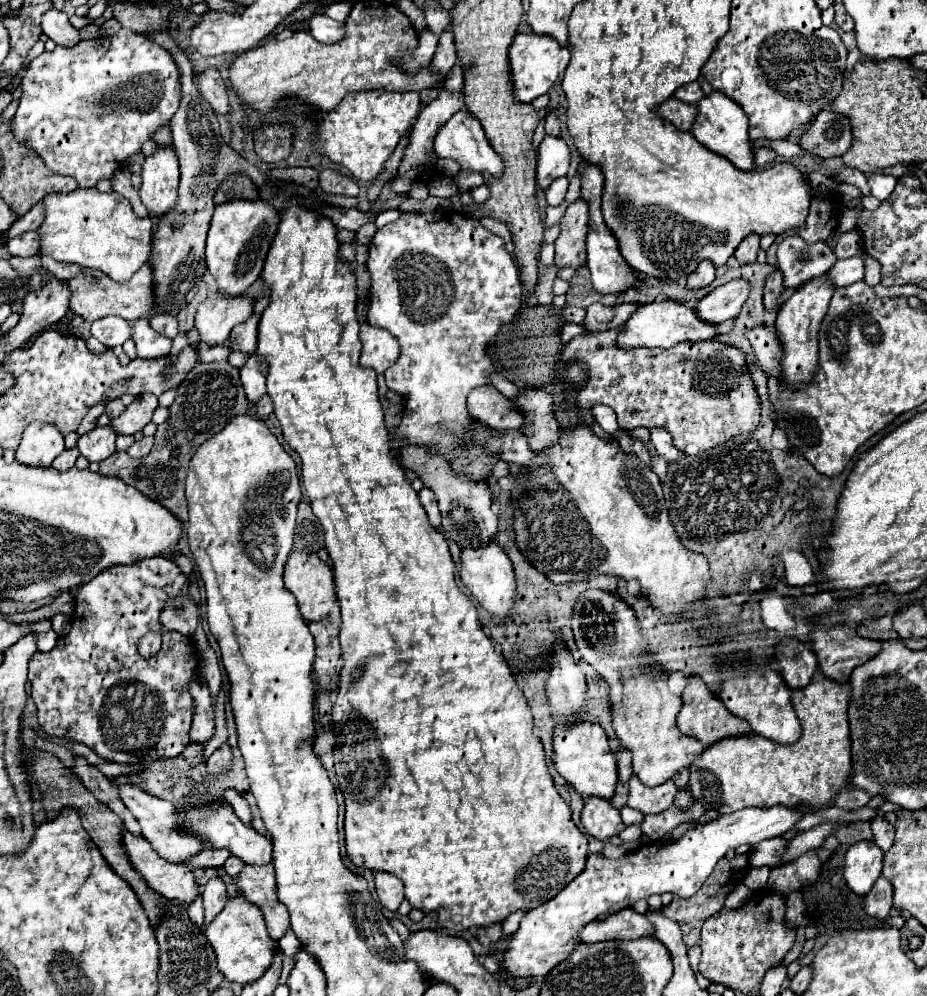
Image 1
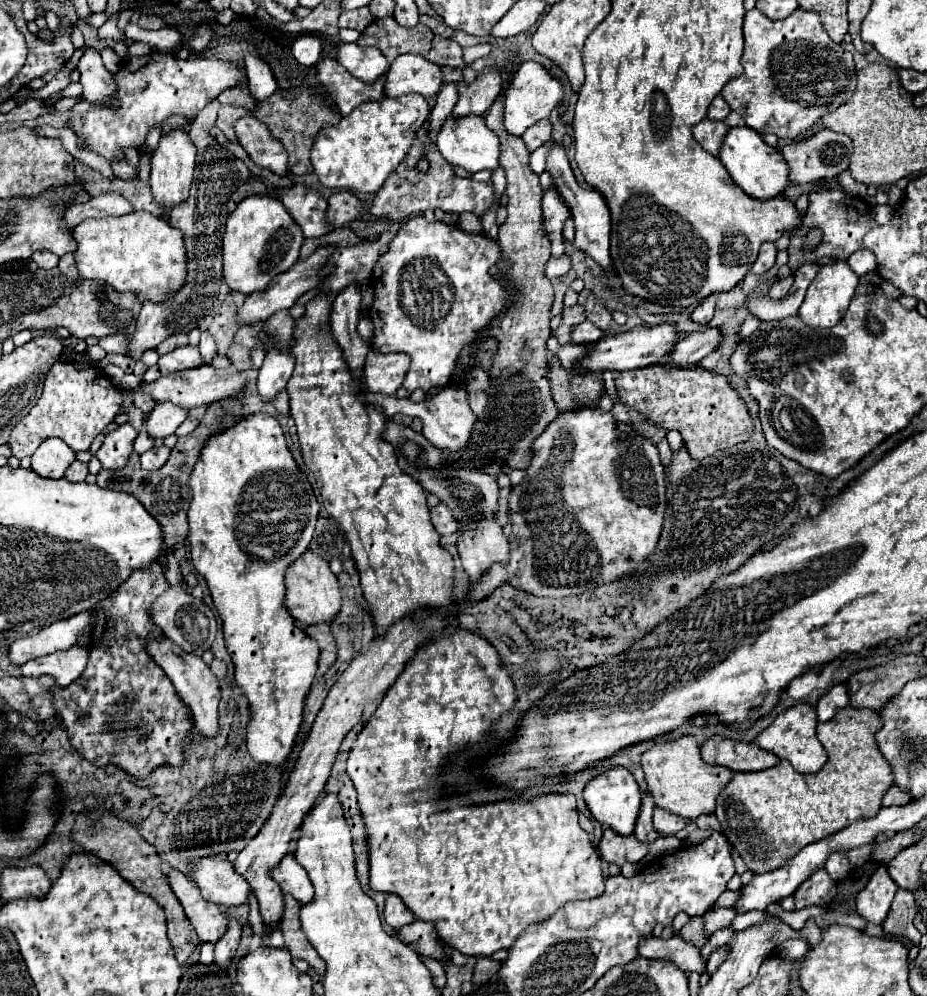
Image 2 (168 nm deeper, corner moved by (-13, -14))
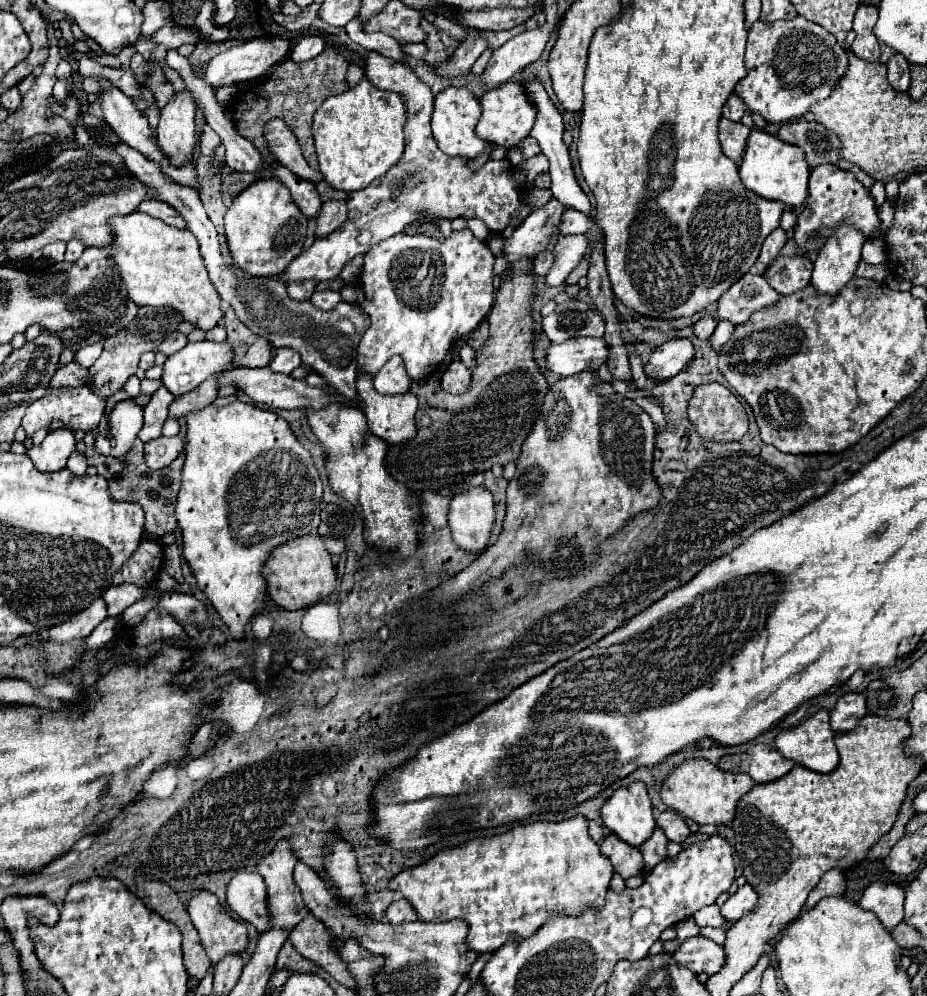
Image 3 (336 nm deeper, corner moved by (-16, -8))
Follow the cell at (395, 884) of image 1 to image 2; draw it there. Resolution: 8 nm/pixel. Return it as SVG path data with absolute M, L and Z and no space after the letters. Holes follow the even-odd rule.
M387 895L385 901L385 921L387 925L391 925L393 929L401 929L403 925L409 925L415 921L415 917L411 915L411 911L405 907L405 903L401 903L401 897L397 895Z

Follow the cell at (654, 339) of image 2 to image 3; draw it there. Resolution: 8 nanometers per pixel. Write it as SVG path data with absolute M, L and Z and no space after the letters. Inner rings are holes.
M578 337L576 341L566 341L566 343L552 343L546 351L546 369L550 369L554 375L558 377L568 377L568 375L576 375L584 369L598 369L602 363L606 363L608 359L608 345L604 343L604 339L590 339L590 337Z

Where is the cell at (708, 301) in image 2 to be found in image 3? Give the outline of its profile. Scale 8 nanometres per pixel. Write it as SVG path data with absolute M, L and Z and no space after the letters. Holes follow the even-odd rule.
M704 315L700 321L696 321L696 325L692 329L694 329L694 335L698 339L710 339L714 329L716 329L716 319L710 315Z

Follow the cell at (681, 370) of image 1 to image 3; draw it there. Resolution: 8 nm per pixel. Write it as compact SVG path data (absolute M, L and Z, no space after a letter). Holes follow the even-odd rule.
M708 383L696 387L692 401L688 405L688 417L696 425L700 437L712 441L736 441L748 431L748 415L742 403L736 399L736 395L732 395L730 389L726 389L720 383Z

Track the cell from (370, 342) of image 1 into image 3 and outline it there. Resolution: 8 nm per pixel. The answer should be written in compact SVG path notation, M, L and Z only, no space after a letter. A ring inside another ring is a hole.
M392 357L384 363L384 367L374 377L374 387L378 393L404 393L412 385L412 379L408 377L404 369L402 357Z

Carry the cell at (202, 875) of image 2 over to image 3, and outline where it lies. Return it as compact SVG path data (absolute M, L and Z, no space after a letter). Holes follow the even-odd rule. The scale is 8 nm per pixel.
M240 871L228 885L228 905L244 921L252 923L258 931L264 931L268 925L268 893L266 883L258 873Z

